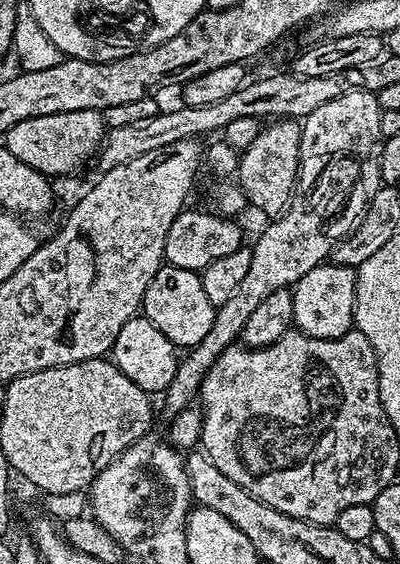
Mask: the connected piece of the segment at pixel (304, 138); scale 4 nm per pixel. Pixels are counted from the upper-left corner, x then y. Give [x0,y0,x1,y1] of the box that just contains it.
[164,89,384,414]

